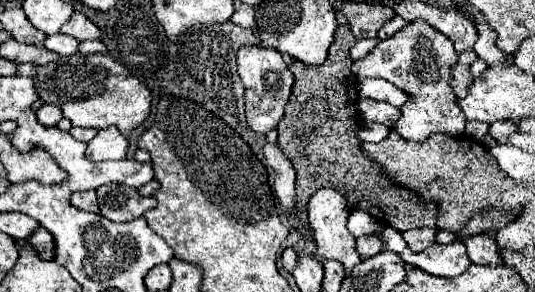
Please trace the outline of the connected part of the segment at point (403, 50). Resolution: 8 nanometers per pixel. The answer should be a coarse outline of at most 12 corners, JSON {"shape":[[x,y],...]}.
{"shape":[[427,22],[353,62],[409,94],[395,130],[413,142],[465,132],[449,86],[453,42]]}

